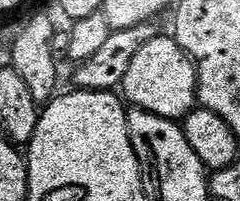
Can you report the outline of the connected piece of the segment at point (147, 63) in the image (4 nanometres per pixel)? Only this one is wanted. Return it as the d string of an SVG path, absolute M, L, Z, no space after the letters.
M158 34L154 40L147 42L147 46L143 46L143 50L139 50L139 54L135 54L135 58L131 58L123 96L134 108L142 108L168 120L184 121L199 100L196 63L177 45L172 35Z

